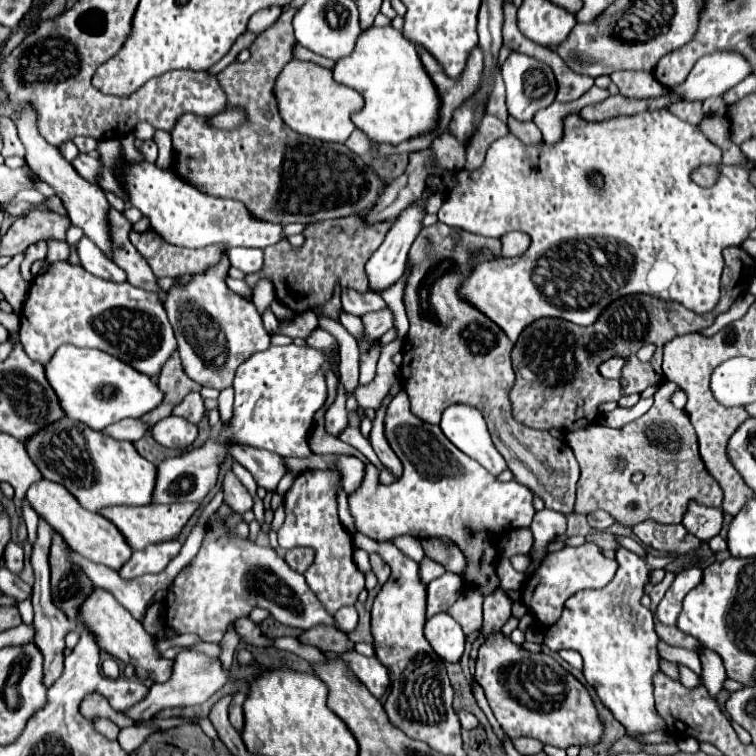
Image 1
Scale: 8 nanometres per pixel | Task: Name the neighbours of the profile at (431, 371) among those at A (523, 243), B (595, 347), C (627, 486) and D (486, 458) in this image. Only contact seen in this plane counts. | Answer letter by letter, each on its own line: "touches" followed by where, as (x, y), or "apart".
A: touches (501, 249)
B: touches (510, 399)
C: touches (579, 471)
D: touches (485, 423)

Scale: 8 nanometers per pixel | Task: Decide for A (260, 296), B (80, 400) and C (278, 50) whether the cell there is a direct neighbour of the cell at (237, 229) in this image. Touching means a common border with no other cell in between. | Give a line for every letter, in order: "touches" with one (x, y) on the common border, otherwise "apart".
A: apart
B: apart
C: touches (224, 197)

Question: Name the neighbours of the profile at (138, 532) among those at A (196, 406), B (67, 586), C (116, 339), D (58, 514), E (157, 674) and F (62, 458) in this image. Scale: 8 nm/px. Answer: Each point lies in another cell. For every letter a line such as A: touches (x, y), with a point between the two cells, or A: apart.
A: apart
B: apart
C: apart
D: touches (118, 529)
E: apart
F: touches (127, 505)

